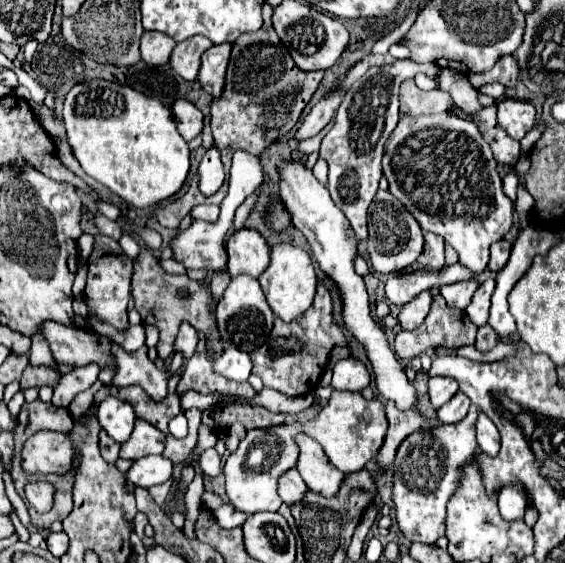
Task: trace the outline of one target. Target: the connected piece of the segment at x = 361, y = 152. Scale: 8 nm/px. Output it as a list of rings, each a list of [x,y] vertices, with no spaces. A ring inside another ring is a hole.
[[[395,60],[389,66],[371,68],[361,76],[345,94],[335,114],[335,124],[321,142],[321,158],[329,164],[329,192],[333,202],[347,216],[353,232],[359,240],[367,238],[367,206],[377,192],[381,178],[383,144],[395,128],[399,114],[399,84],[405,78],[425,73],[437,82],[438,66],[433,63],[417,63],[413,60]]]

